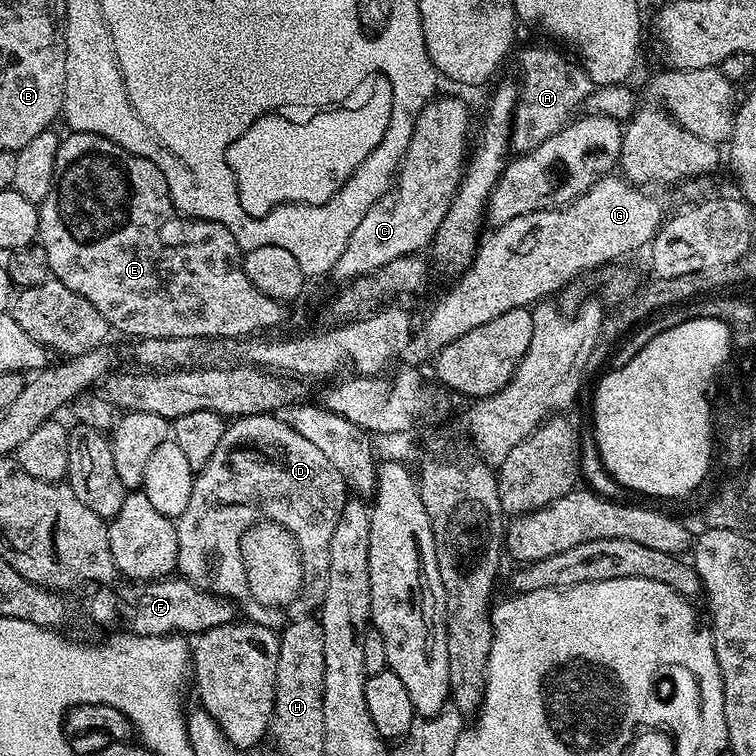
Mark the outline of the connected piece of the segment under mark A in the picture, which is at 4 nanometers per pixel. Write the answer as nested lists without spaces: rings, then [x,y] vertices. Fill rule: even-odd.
[[[528,48],[521,54],[520,68],[524,73],[518,79],[516,113],[512,116],[513,153],[523,154],[542,146],[542,142],[568,125],[592,95],[594,85],[591,78],[575,59],[572,60],[567,60],[552,48]]]

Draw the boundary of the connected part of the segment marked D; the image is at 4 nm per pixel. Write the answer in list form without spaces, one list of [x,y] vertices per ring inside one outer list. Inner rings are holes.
[[[279,415],[241,416],[233,419],[225,427],[222,442],[218,442],[218,450],[214,450],[210,462],[205,468],[199,469],[198,475],[193,479],[190,502],[184,513],[175,521],[176,533],[178,534],[178,562],[176,567],[179,575],[203,592],[213,592],[216,596],[225,596],[227,600],[236,605],[243,615],[245,612],[248,615],[245,617],[253,624],[263,624],[265,626],[283,626],[287,624],[290,618],[303,613],[305,611],[304,604],[308,604],[312,600],[311,590],[304,588],[304,551],[308,548],[308,544],[304,539],[308,536],[308,528],[320,523],[324,530],[331,530],[336,525],[338,500],[335,500],[332,496],[341,495],[340,497],[343,497],[345,495],[343,492],[346,492],[344,479],[340,471],[330,462],[330,458],[326,458],[326,454],[322,454],[322,450],[318,450],[318,446],[314,446],[314,442],[306,442],[306,438],[302,438],[302,434],[298,434],[298,430],[291,428],[285,420],[280,419]],[[264,547],[273,548],[280,556],[276,556],[271,560],[270,557],[264,556]]]

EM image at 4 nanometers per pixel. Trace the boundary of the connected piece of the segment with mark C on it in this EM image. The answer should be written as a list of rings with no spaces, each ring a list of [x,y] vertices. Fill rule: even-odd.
[[[440,96],[421,107],[410,146],[397,171],[396,182],[402,190],[396,204],[378,204],[366,212],[331,270],[333,278],[351,282],[384,268],[398,257],[415,255],[431,245],[463,176],[469,122],[467,106],[456,98]]]

